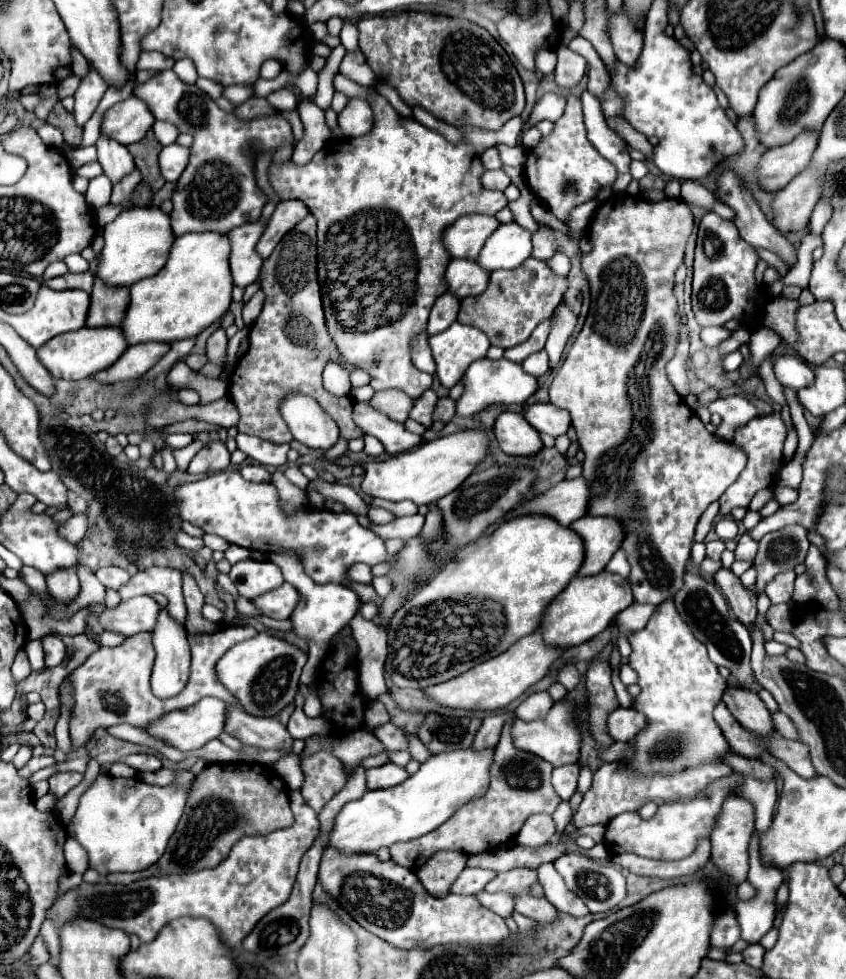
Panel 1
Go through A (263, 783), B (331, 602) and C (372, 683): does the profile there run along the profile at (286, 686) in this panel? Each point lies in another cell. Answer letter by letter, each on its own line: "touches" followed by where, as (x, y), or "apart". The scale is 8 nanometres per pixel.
A: apart
B: touches (302, 668)
C: apart

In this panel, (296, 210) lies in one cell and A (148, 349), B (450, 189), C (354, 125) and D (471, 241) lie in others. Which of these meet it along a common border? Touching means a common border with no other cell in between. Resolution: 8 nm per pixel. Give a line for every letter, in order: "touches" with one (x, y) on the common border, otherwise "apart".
A: apart
B: touches (298, 200)
C: apart
D: apart

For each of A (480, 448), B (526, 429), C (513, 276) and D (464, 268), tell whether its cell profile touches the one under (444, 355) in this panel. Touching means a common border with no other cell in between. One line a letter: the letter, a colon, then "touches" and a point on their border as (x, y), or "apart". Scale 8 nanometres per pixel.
A: apart
B: apart
C: touches (477, 328)
D: apart

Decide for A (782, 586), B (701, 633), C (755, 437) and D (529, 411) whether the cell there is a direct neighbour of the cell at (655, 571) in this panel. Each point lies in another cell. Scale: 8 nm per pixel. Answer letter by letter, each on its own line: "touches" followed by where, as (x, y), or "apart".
A: apart
B: touches (682, 584)
C: touches (740, 472)
D: touches (564, 409)

